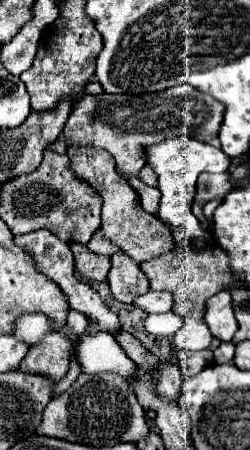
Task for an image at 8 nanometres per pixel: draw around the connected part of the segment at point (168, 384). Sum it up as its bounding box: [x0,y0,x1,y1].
[158,363,184,401]

